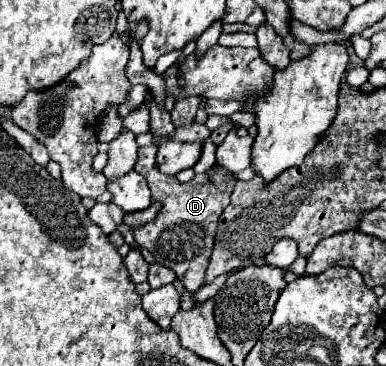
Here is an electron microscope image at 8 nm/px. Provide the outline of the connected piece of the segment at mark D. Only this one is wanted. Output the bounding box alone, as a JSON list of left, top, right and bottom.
[134,143,238,293]

